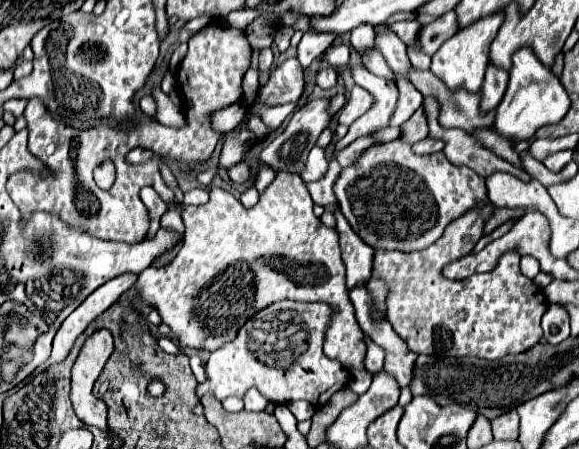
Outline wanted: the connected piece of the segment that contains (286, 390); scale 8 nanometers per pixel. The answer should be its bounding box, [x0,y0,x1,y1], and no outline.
[198,300,349,406]

